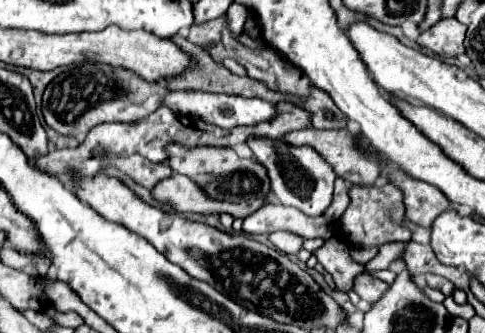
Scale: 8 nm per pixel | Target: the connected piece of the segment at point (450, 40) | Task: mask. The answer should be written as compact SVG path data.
M447 18L425 30L419 36L417 44L433 50L439 56L459 56L465 52L465 30L467 28L461 22L457 22L455 18Z

